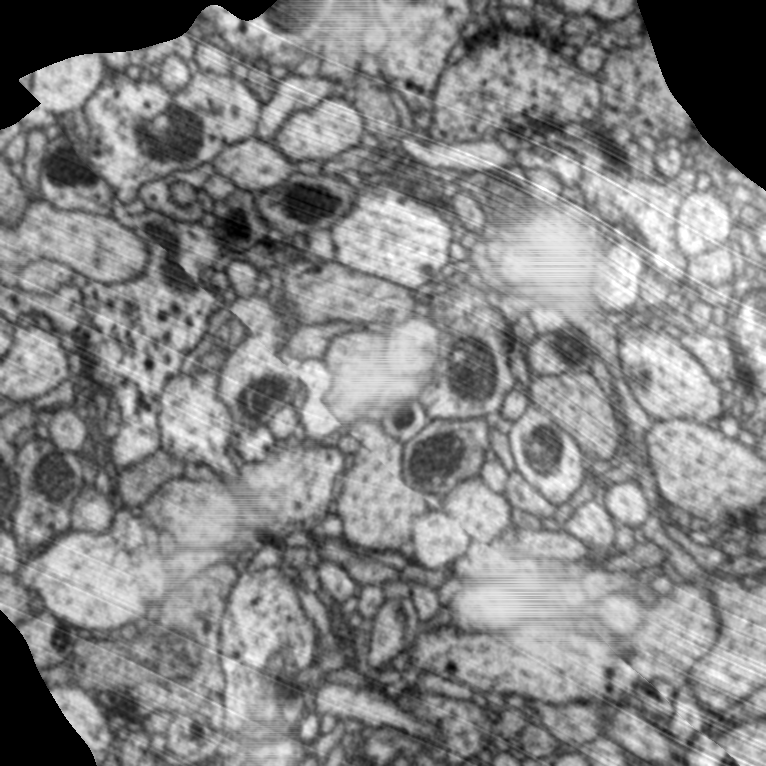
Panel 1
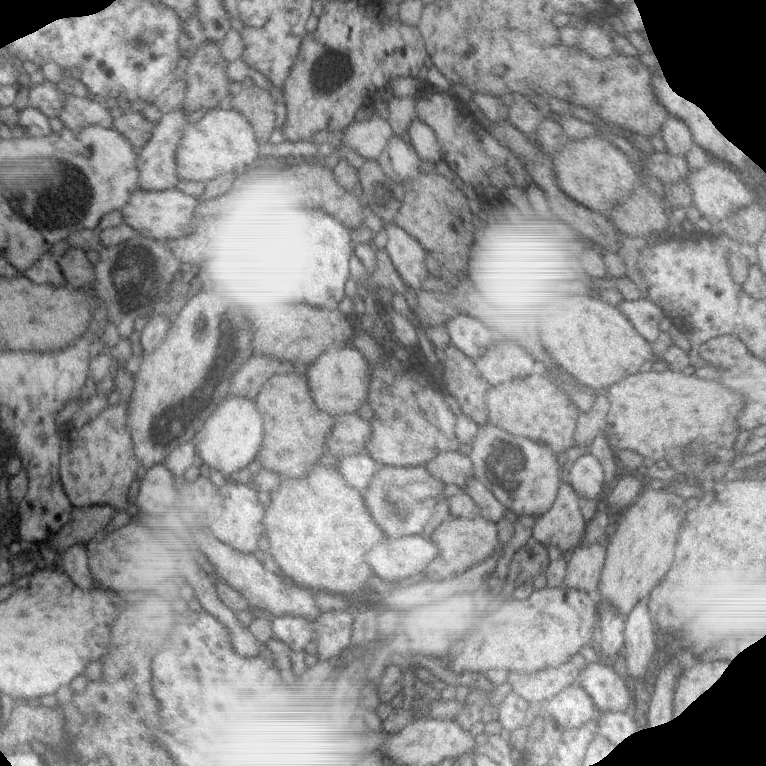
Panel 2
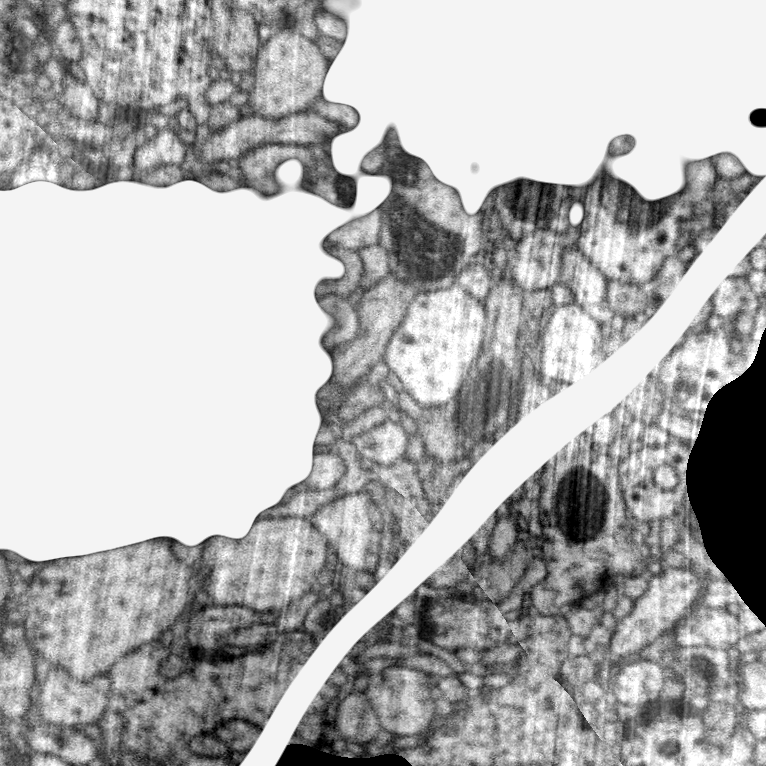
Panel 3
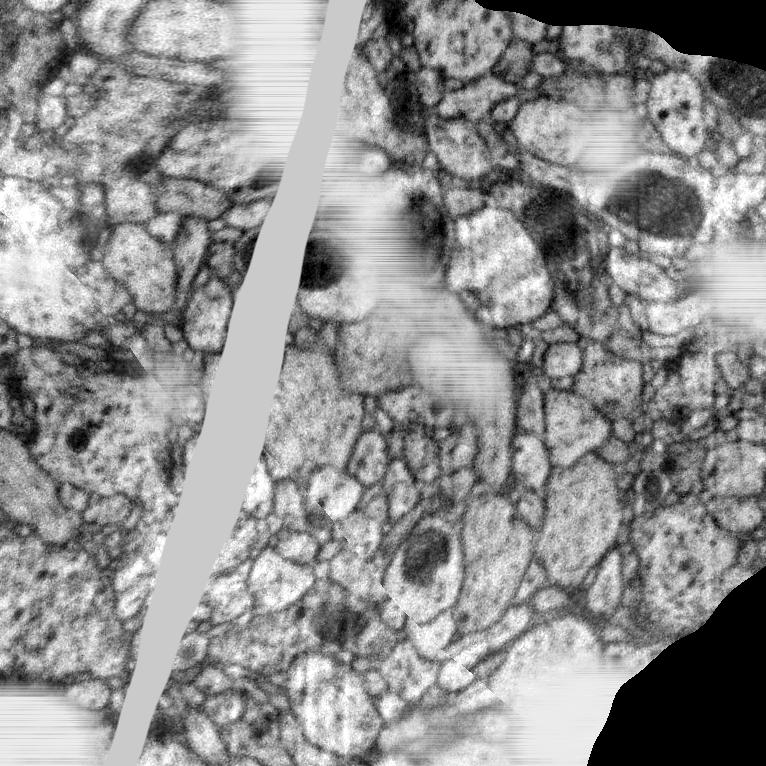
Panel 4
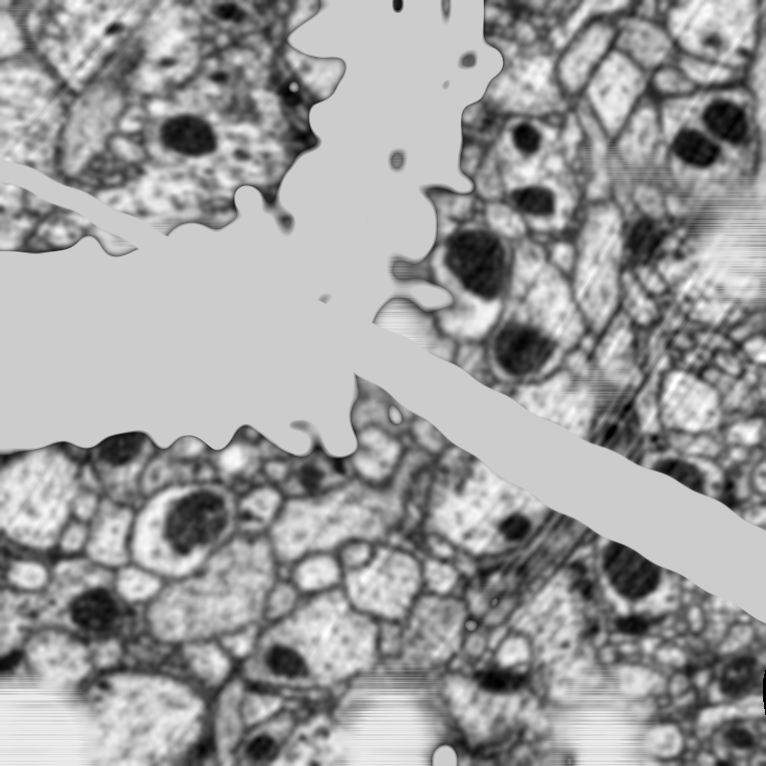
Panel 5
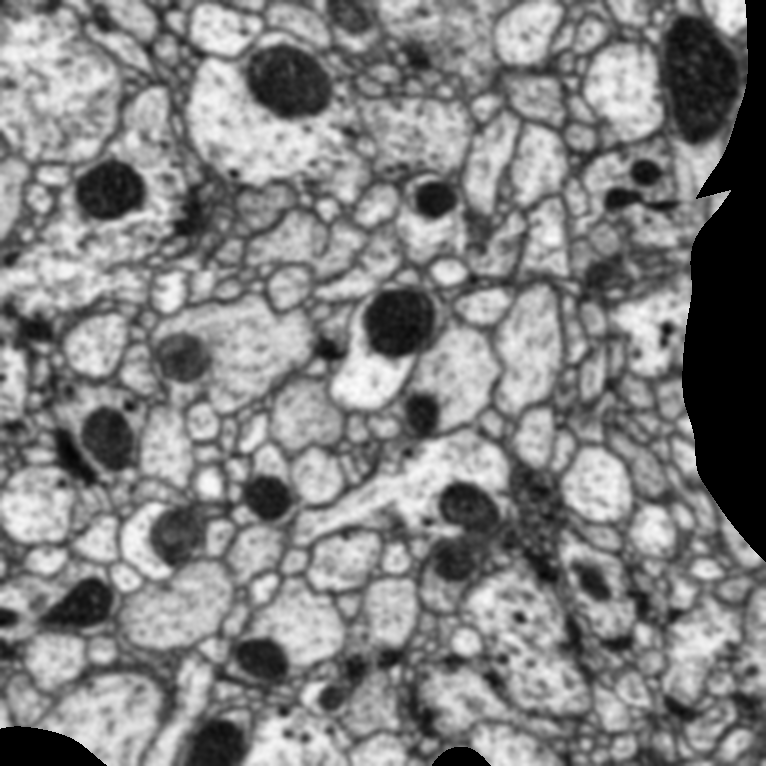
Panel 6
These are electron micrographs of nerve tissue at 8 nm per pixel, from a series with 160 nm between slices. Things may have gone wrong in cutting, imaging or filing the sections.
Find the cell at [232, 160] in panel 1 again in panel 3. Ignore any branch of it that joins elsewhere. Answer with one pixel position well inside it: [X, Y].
[538, 262]

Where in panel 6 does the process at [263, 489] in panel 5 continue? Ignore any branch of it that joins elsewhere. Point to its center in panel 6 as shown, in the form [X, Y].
[218, 533]

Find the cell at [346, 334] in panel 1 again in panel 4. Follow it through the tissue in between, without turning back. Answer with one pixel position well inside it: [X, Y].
[371, 356]

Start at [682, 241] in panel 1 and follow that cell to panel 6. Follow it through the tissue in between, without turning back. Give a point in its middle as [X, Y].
[379, 760]

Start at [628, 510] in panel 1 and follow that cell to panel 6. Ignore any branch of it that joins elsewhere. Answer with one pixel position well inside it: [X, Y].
[126, 579]

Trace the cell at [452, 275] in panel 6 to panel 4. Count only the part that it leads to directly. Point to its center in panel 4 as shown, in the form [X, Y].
[248, 216]

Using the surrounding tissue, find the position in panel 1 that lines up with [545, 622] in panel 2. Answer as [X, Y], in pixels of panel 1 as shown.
[600, 670]

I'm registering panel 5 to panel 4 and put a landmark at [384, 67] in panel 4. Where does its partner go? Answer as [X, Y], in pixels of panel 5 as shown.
[644, 226]

